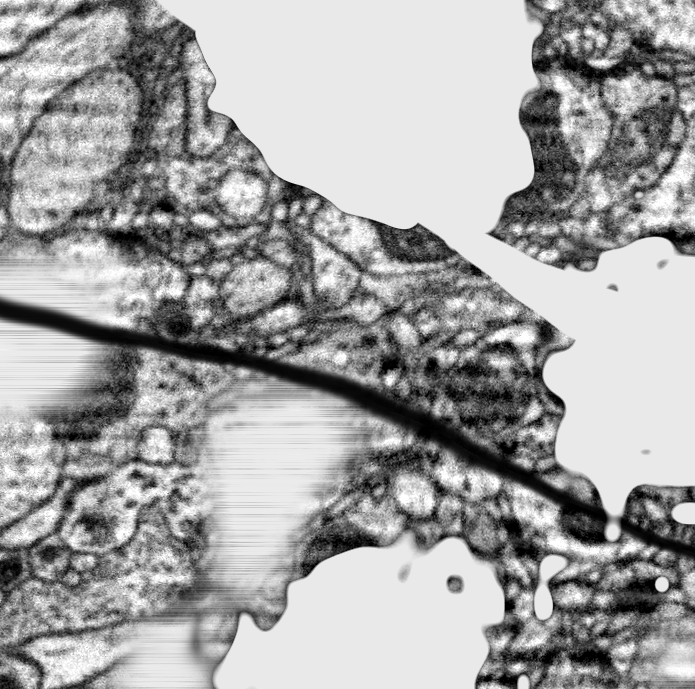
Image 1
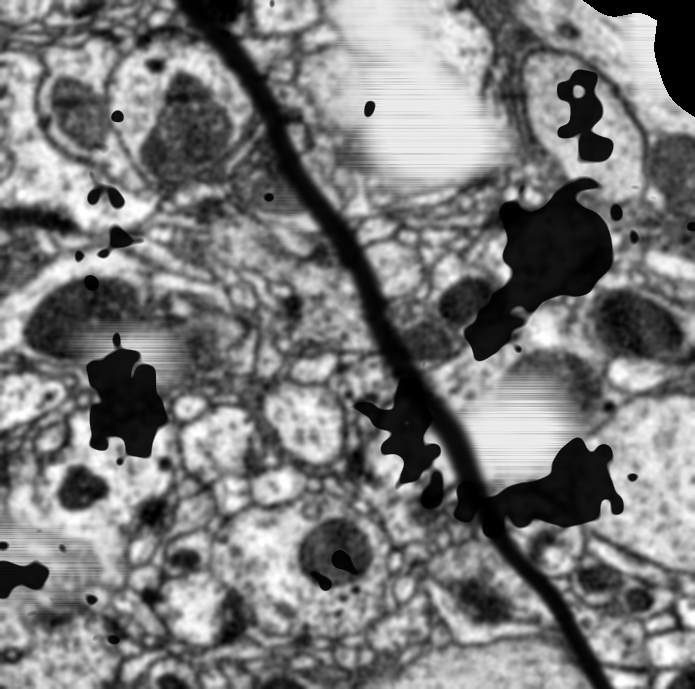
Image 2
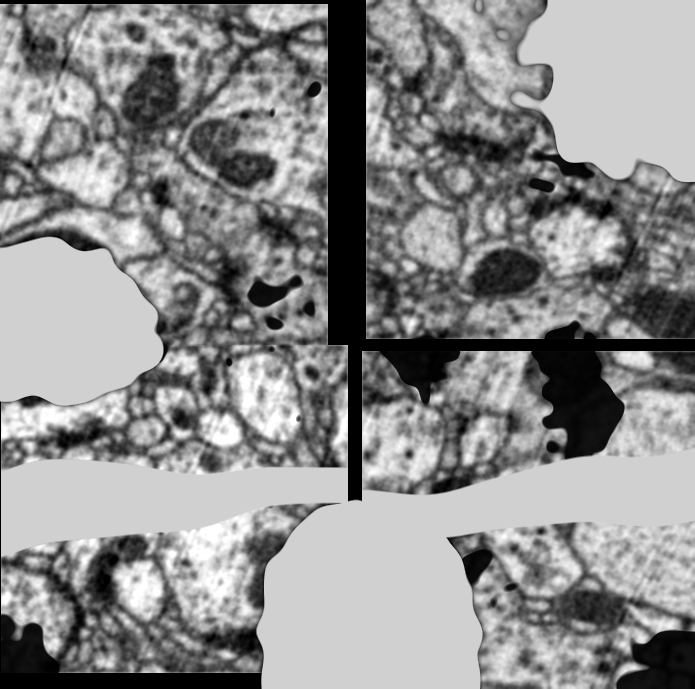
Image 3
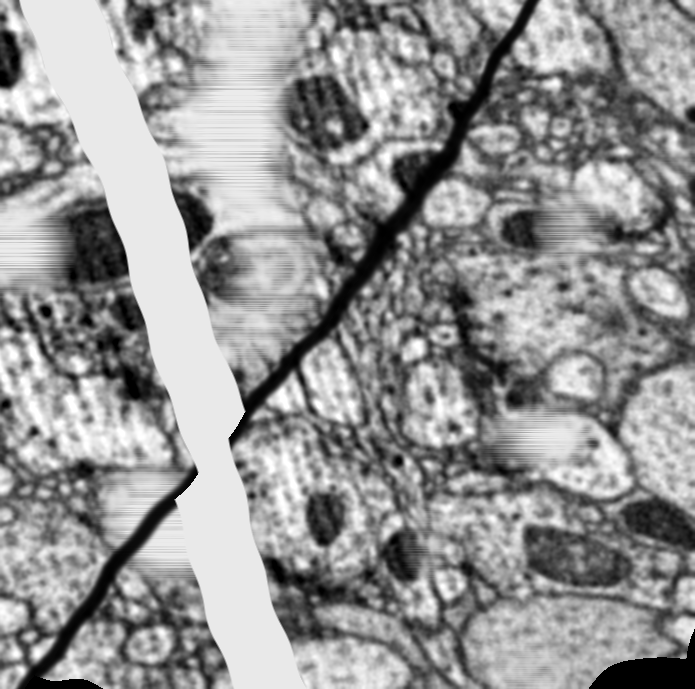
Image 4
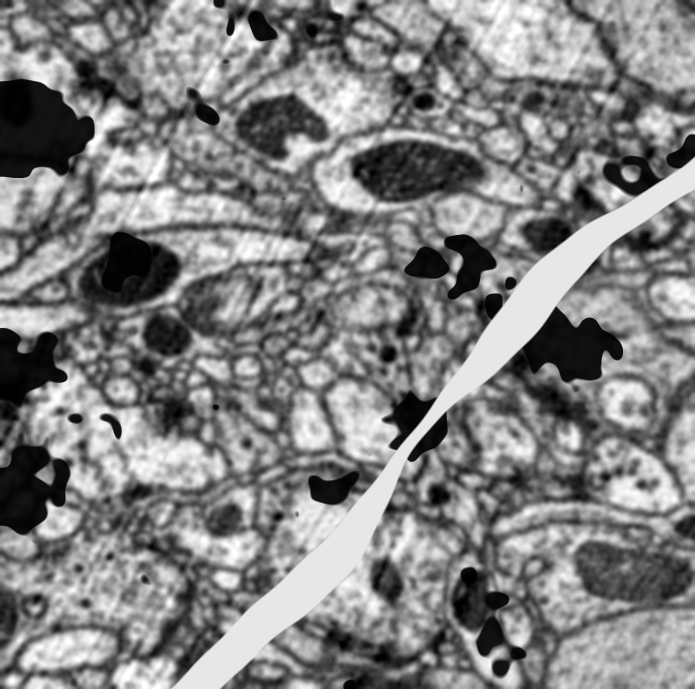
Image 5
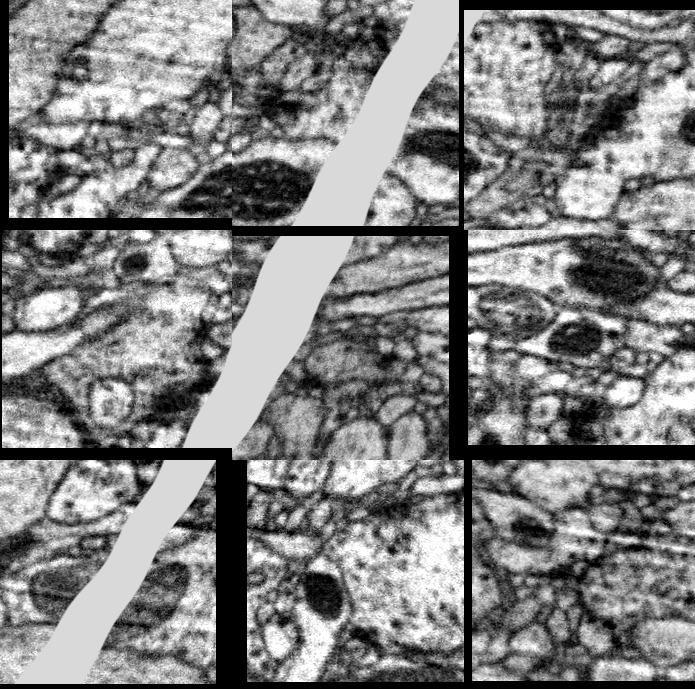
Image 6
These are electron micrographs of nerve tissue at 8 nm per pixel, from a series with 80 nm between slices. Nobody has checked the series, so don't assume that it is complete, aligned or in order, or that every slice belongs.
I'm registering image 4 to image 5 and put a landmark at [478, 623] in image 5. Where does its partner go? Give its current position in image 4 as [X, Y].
[407, 572]

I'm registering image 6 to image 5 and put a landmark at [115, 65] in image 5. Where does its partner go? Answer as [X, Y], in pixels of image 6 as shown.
[592, 100]

